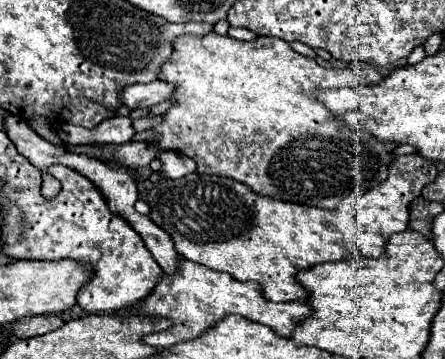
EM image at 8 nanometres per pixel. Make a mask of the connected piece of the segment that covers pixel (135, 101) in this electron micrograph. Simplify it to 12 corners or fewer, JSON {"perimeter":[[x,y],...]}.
{"perimeter":[[160,80],[132,84],[122,102],[132,110],[170,100],[174,88]]}

